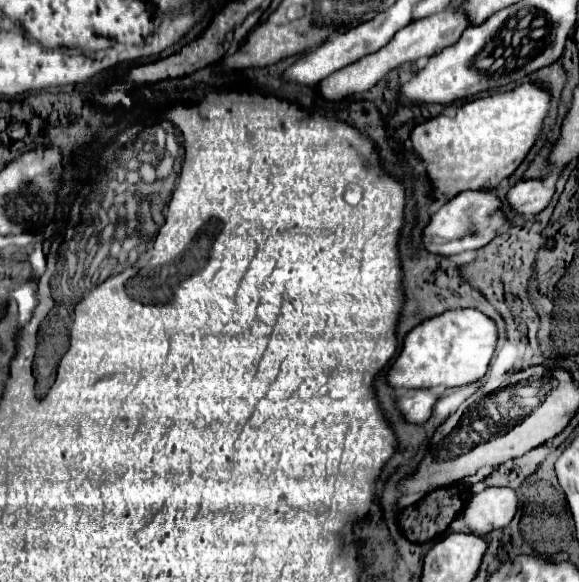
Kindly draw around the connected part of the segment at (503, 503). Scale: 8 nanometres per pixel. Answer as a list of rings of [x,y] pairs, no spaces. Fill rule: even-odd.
[[[486,488],[480,494],[474,494],[464,506],[464,514],[460,518],[466,520],[470,530],[478,534],[490,534],[496,528],[506,528],[516,510],[518,510],[518,496],[512,488]]]

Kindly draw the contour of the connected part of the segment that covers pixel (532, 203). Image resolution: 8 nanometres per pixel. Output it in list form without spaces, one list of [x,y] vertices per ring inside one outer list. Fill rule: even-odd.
[[[544,178],[520,180],[508,192],[508,200],[512,208],[524,216],[542,212],[550,204],[552,196],[554,196],[554,188],[550,188]]]

